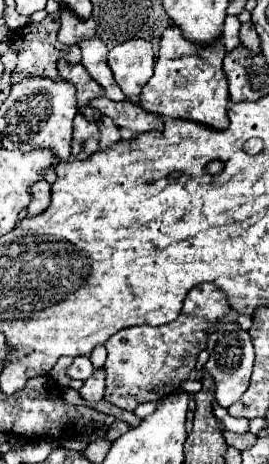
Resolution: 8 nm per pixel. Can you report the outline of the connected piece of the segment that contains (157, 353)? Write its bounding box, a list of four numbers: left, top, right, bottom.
[105,283,231,411]

